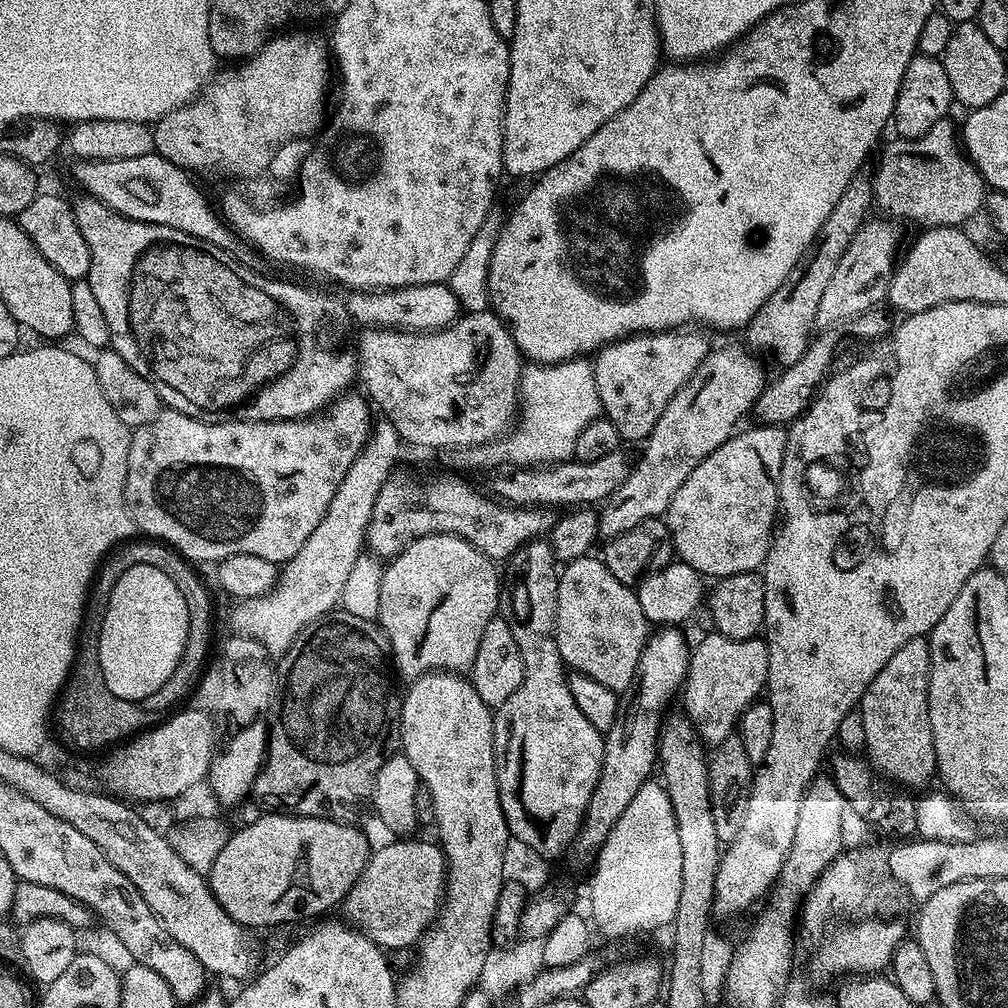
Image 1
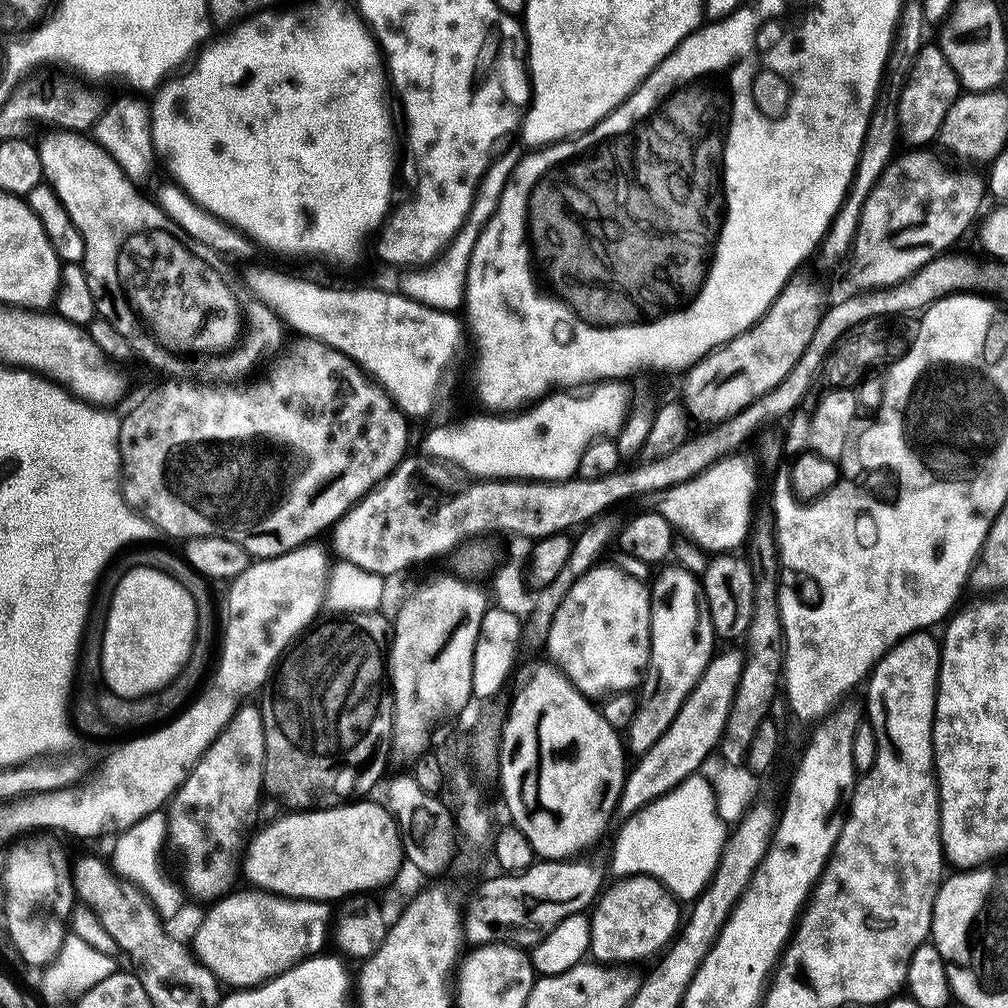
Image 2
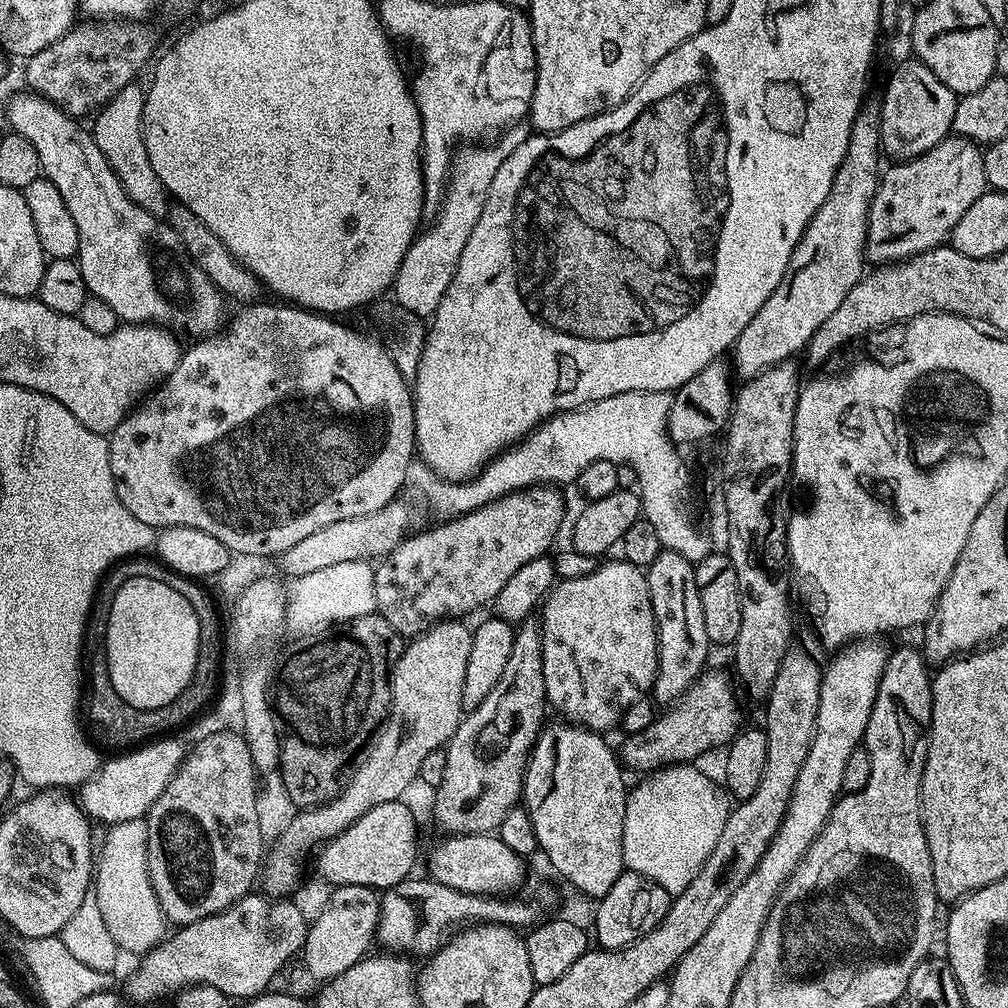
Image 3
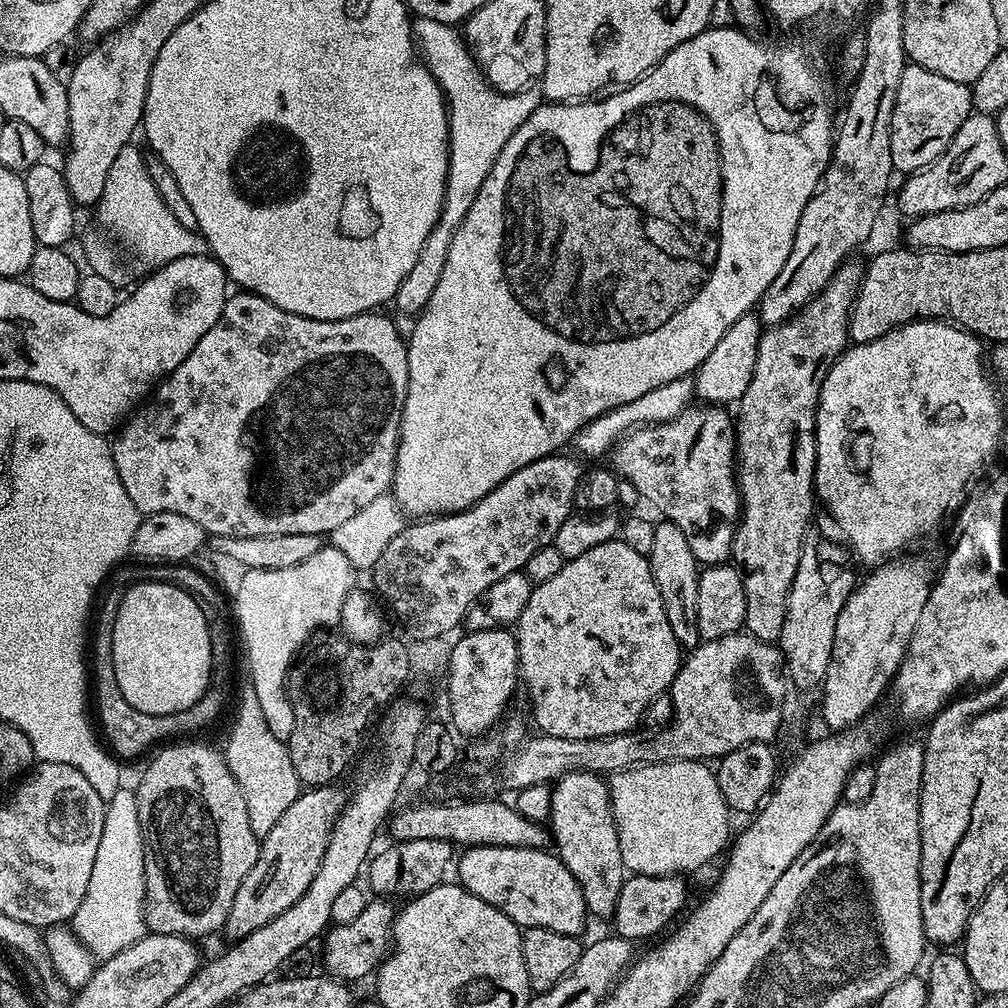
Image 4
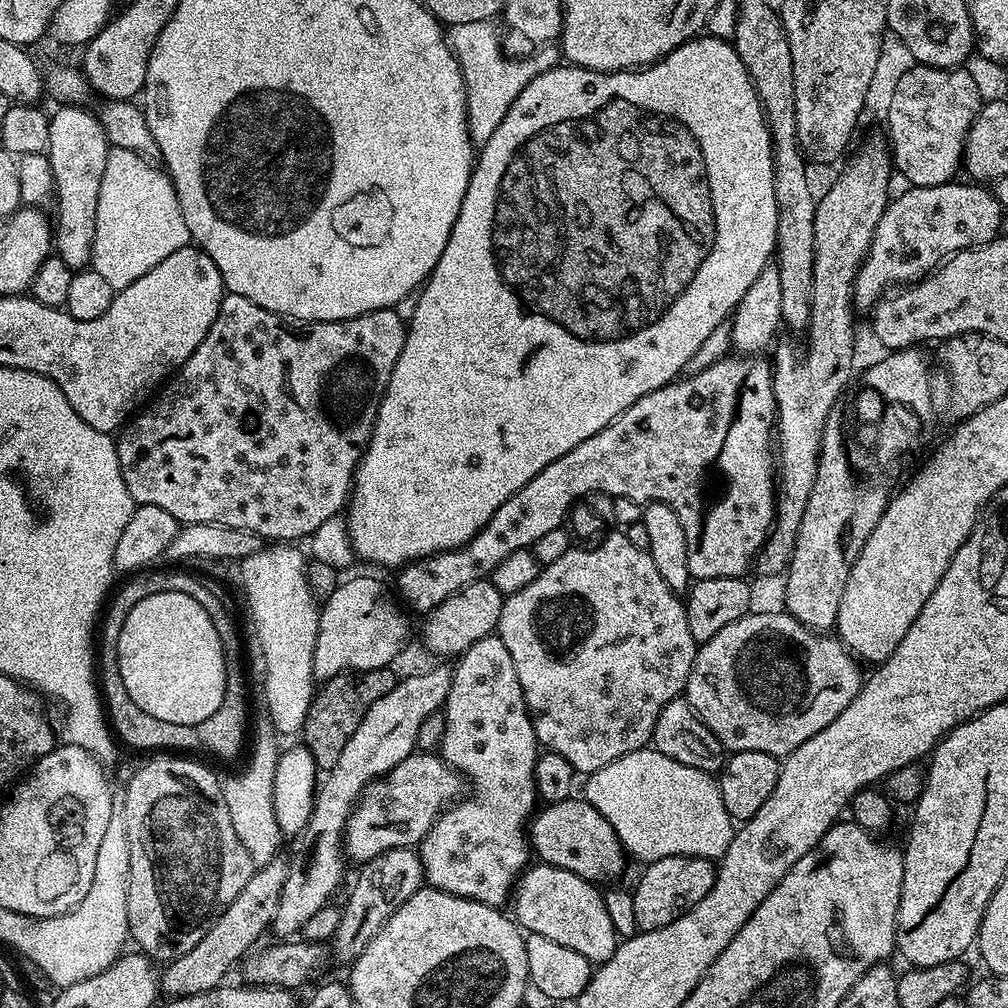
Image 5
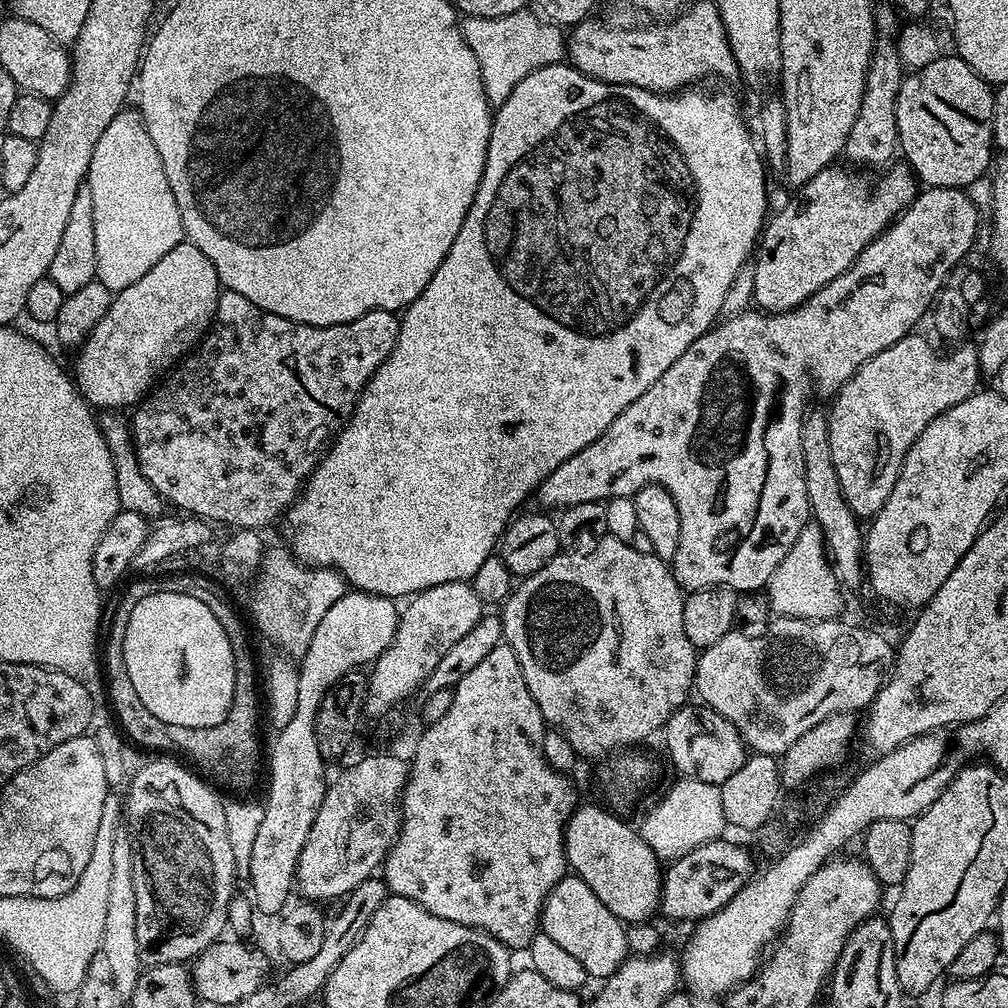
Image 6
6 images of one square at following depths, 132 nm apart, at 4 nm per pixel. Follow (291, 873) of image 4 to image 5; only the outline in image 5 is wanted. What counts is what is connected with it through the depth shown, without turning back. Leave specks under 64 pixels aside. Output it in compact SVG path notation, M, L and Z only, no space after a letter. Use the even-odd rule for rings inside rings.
M275 858L266 865L257 867L252 873L250 882L242 886L242 894L216 919L216 924L206 930L206 938L194 946L194 950L186 950L179 958L171 961L168 968L163 969L158 984L163 995L168 998L202 994L206 990L214 990L225 983L224 975L232 967L239 965L249 952L261 943L260 935L271 929L272 919L278 910L278 902L282 894L282 886L286 886L288 862L284 858Z

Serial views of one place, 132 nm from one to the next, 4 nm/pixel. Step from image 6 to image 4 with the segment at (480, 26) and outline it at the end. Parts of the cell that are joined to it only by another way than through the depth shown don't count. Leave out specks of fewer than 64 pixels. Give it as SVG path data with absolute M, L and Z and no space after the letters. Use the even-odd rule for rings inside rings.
M416 16L412 20L412 38L420 59L444 91L444 99L448 105L448 173L438 222L434 230L430 230L430 238L426 238L426 246L422 246L418 254L418 262L414 262L410 274L406 274L402 286L398 286L394 297L397 310L409 318L419 316L426 302L430 302L430 294L434 294L434 289L438 286L438 278L442 278L442 270L446 266L446 254L450 254L450 242L454 242L454 234L458 226L462 226L462 218L470 214L470 206L474 206L474 198L478 198L478 190L482 190L482 182L486 182L498 154L502 154L502 146L510 142L514 130L518 130L518 126L522 126L522 122L526 122L526 118L530 118L530 114L534 114L534 110L542 103L541 89L536 86L527 86L521 88L519 92L507 94L497 91L485 79L480 64L477 63L476 57L468 46L468 41L464 38L463 31L457 25L434 22L434 18Z

